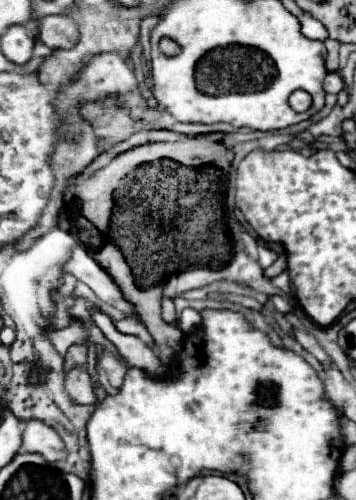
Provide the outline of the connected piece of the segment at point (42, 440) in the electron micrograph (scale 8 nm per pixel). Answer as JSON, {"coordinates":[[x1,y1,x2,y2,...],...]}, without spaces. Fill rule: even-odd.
{"coordinates":[[28,421,24,423,24,443,26,453,40,453,48,463,66,459,66,447,60,435,44,425,42,421]]}

